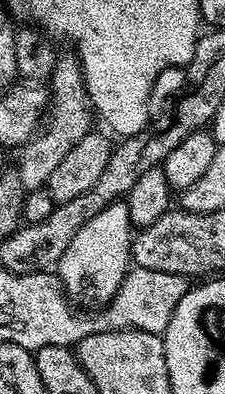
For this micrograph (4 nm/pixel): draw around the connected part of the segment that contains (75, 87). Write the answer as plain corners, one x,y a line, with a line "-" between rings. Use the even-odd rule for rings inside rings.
72,55
61,56
52,72
46,120
36,136
19,150
18,168
24,190
43,189
47,186
50,174
58,168
62,159
66,159
70,147
74,147
78,139
93,132
92,117
94,121
94,110
88,100
88,89
84,85
84,73
80,70
80,62

